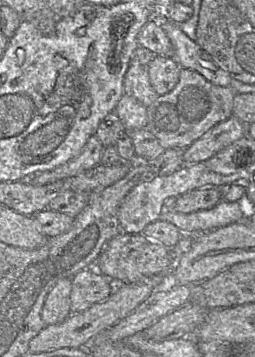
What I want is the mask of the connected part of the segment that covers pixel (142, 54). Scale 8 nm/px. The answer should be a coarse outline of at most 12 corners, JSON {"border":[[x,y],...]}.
{"border":[[139,46],[124,76],[124,94],[145,107],[159,95],[149,78],[155,54]]}

